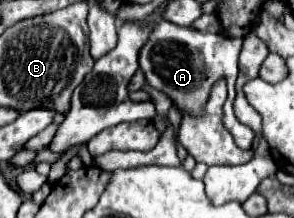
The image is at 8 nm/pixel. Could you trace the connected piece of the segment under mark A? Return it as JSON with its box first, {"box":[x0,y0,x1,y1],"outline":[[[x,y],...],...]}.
{"box":[140,20,254,148],"outline":[[[166,20],[156,24],[144,44],[140,48],[140,70],[146,76],[146,82],[156,90],[164,92],[180,112],[200,112],[204,108],[204,100],[208,100],[208,92],[220,76],[226,76],[228,82],[228,100],[224,102],[224,128],[232,134],[240,148],[250,148],[254,140],[254,132],[240,124],[234,116],[232,102],[234,102],[234,82],[238,76],[238,54],[242,48],[242,38],[224,38],[222,34],[208,34],[198,32],[194,28],[184,28]]]}

